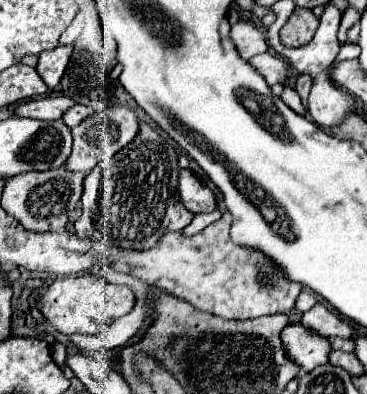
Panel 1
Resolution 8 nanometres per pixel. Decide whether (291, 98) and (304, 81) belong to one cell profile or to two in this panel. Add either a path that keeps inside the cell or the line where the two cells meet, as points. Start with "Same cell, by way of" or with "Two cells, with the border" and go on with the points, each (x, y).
Two cells, with the border (294, 88), (296, 89), (296, 92), (298, 92), (298, 94), (300, 95), (300, 98), (302, 99), (302, 104), (304, 104), (305, 107), (307, 107)

